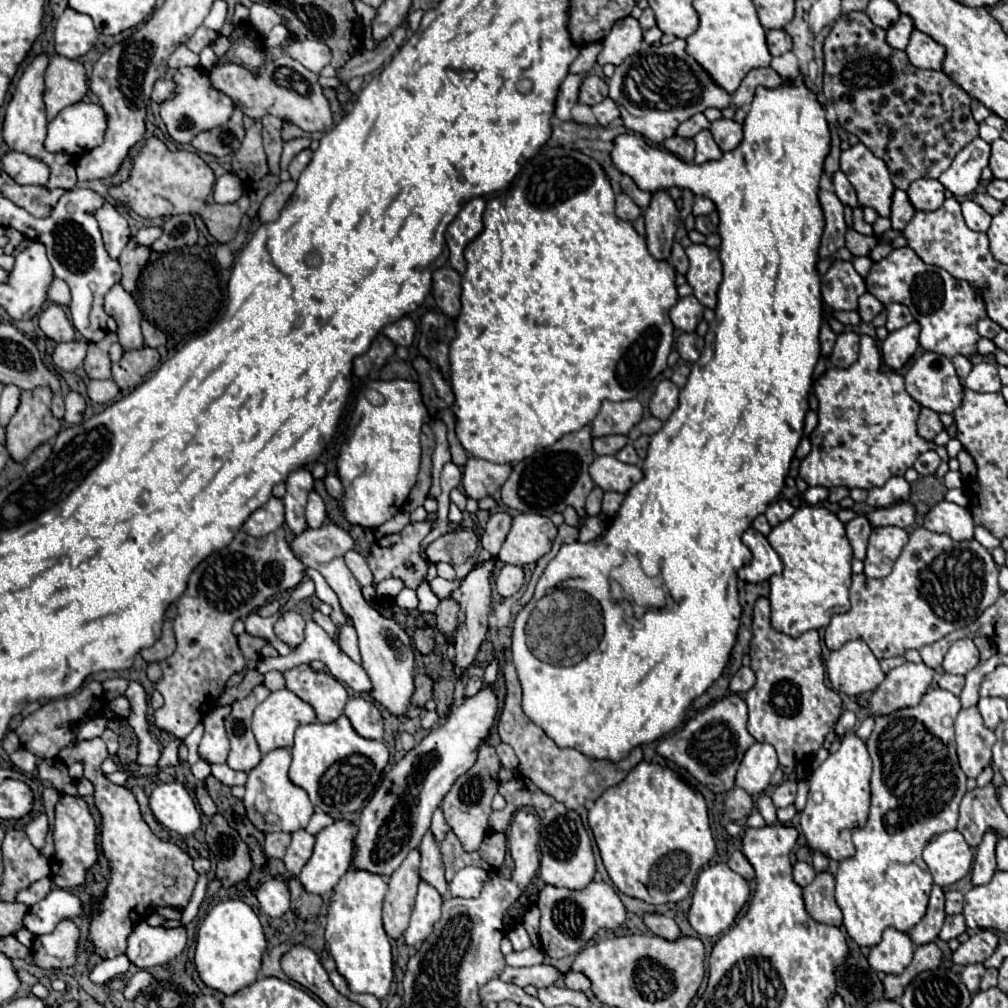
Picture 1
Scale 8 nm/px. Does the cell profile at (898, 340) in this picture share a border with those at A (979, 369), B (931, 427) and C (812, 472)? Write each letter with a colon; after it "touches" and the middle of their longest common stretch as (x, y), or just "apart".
A: apart
B: apart
C: touches (884, 364)

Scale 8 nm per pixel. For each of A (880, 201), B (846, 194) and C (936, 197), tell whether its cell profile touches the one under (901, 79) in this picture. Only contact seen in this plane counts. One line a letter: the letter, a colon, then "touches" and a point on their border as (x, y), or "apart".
A: touches (880, 159)
B: apart
C: touches (919, 179)

